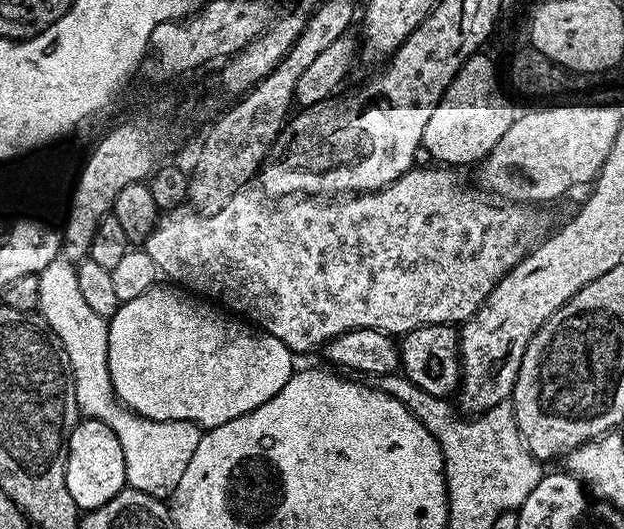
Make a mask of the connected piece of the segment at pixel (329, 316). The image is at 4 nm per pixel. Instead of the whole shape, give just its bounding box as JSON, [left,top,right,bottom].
[144,167,542,355]

